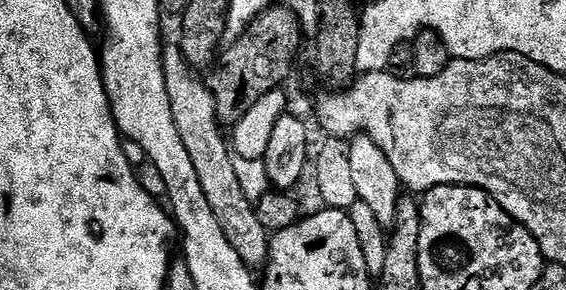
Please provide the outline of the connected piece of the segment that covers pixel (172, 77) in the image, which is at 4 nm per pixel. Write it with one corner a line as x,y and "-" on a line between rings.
165,47
164,77
166,94
170,94
170,114
174,114
174,126
178,126
186,154
190,154
190,162
194,162
198,182
202,182
202,190
206,194
206,202
210,202
215,227
219,235
220,232
224,235
225,242
232,247
233,254
242,263
263,269
268,263
270,234
262,222
258,222
255,203
248,200
246,194
242,194
242,185
238,183
238,174
234,171
232,161
234,153
226,139
225,129
216,118
216,103
212,92
207,83
196,76
199,76
197,69
186,63
179,47

